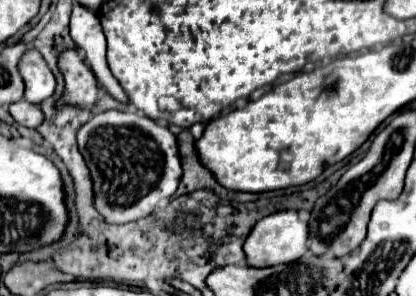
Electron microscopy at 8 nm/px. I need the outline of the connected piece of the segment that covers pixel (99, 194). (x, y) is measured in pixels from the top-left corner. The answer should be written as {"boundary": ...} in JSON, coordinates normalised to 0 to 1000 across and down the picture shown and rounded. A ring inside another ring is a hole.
{"boundary":[[[260,372],[221,392],[188,439],[188,500],[221,595],[226,703],[260,757],[351,736],[385,676],[423,649],[438,601],[418,453],[341,378]],[[308,514],[327,520],[327,588],[308,588]]]}

